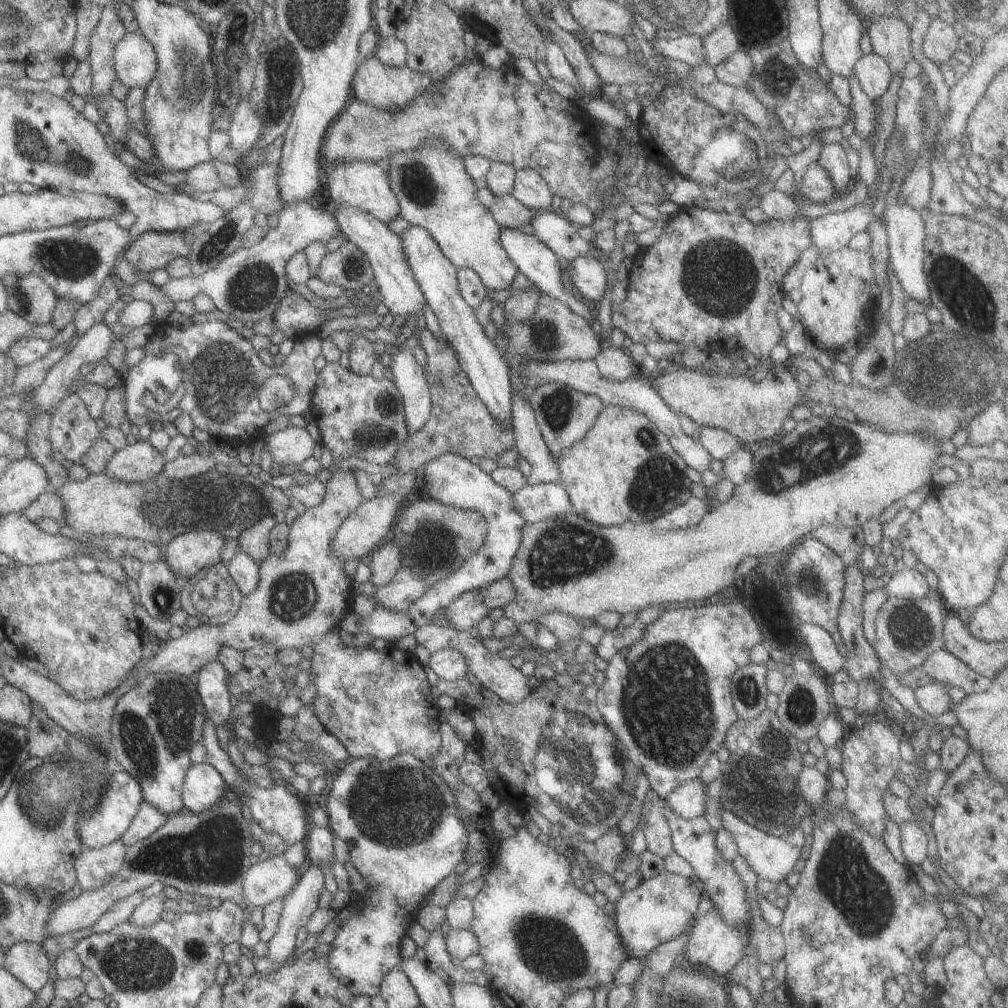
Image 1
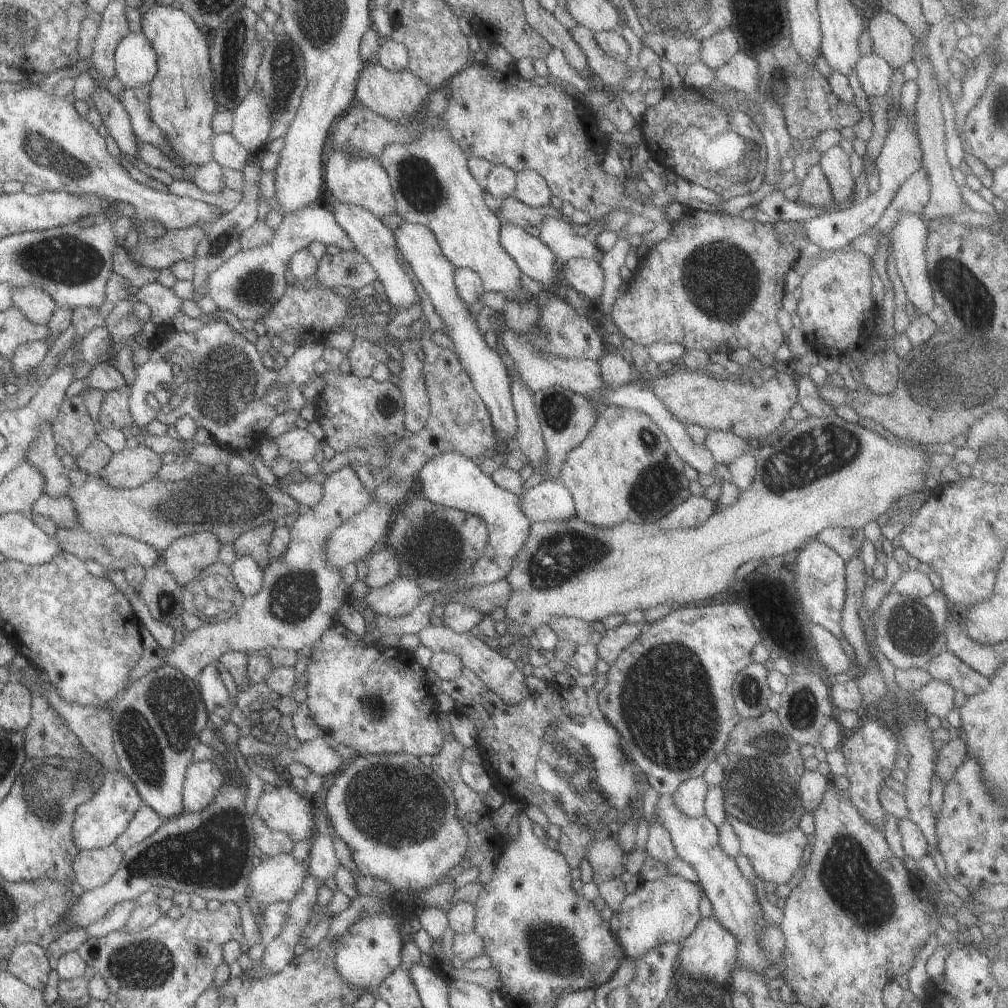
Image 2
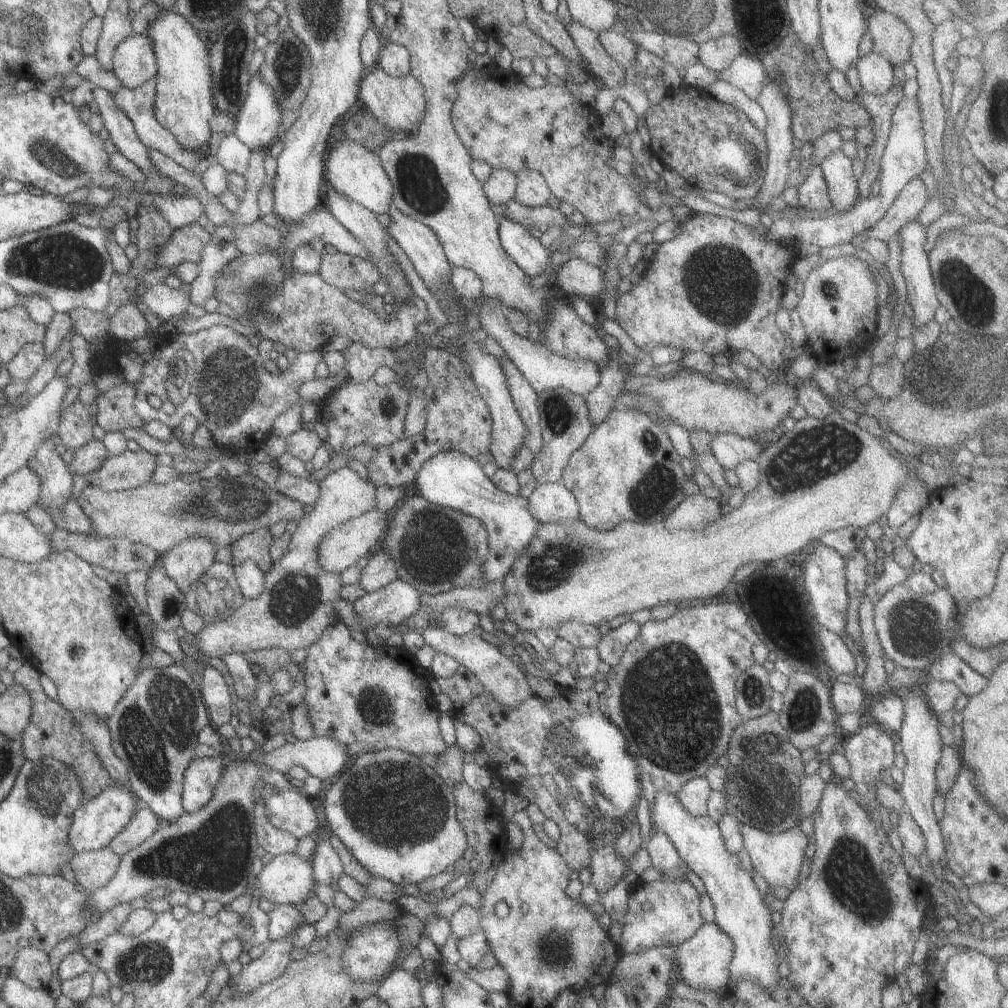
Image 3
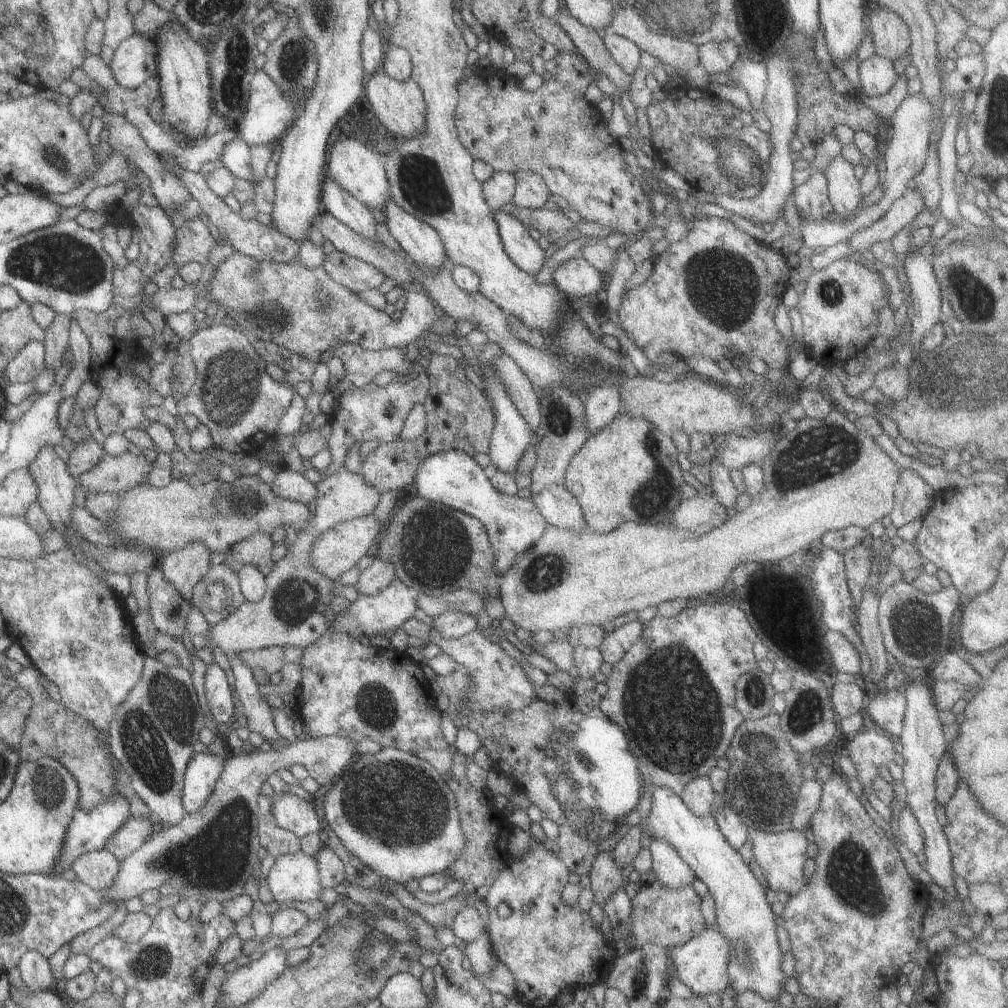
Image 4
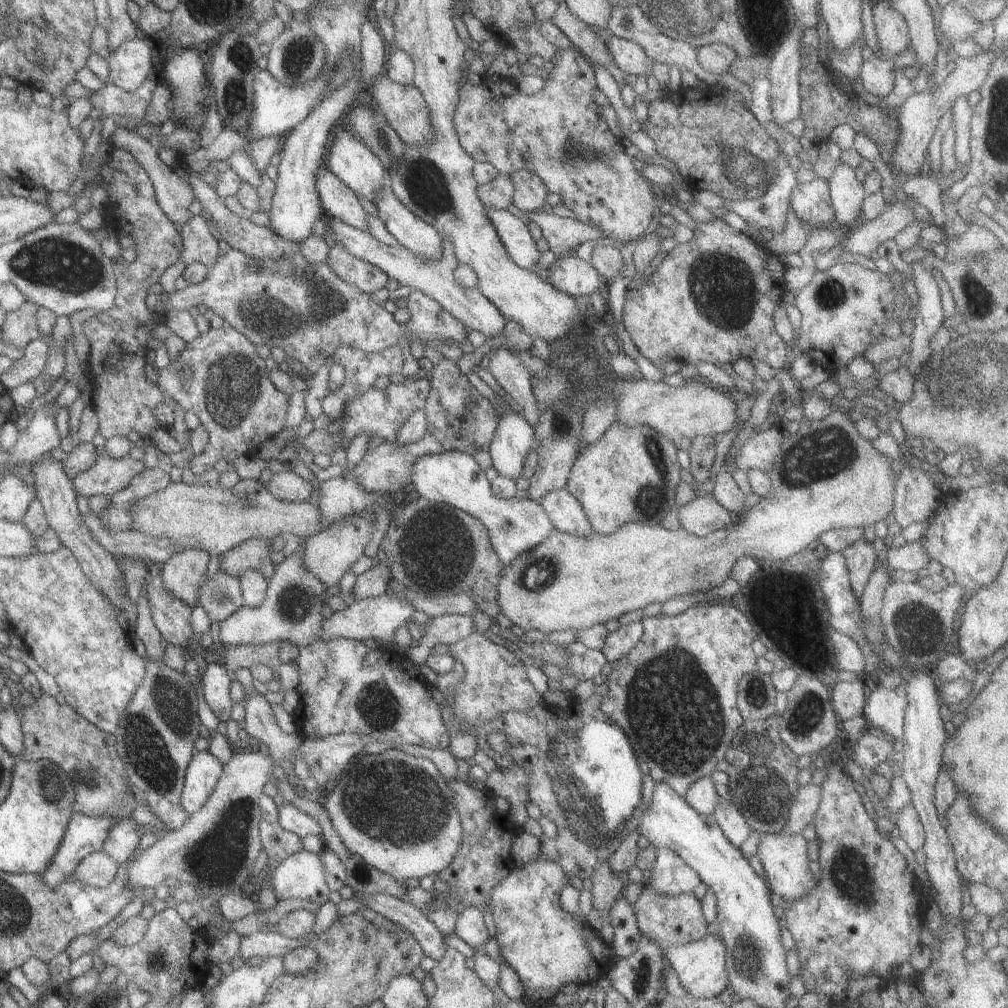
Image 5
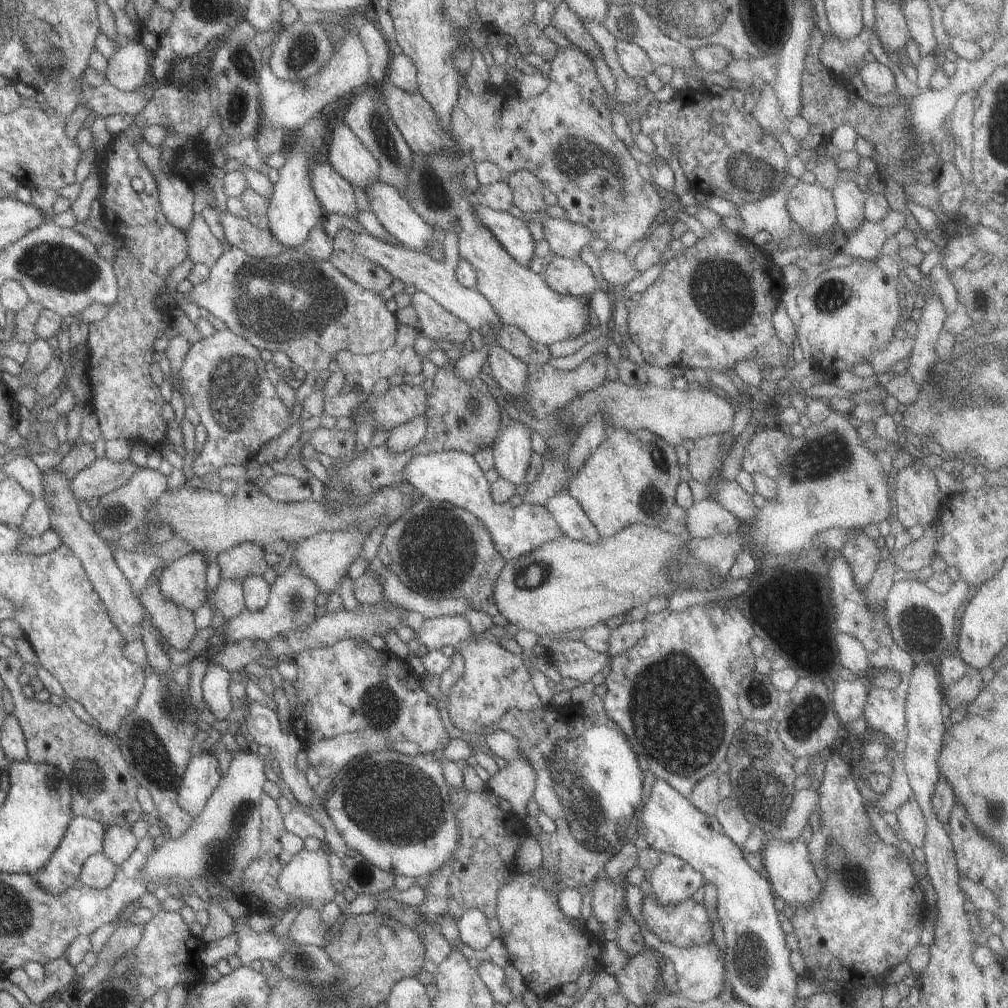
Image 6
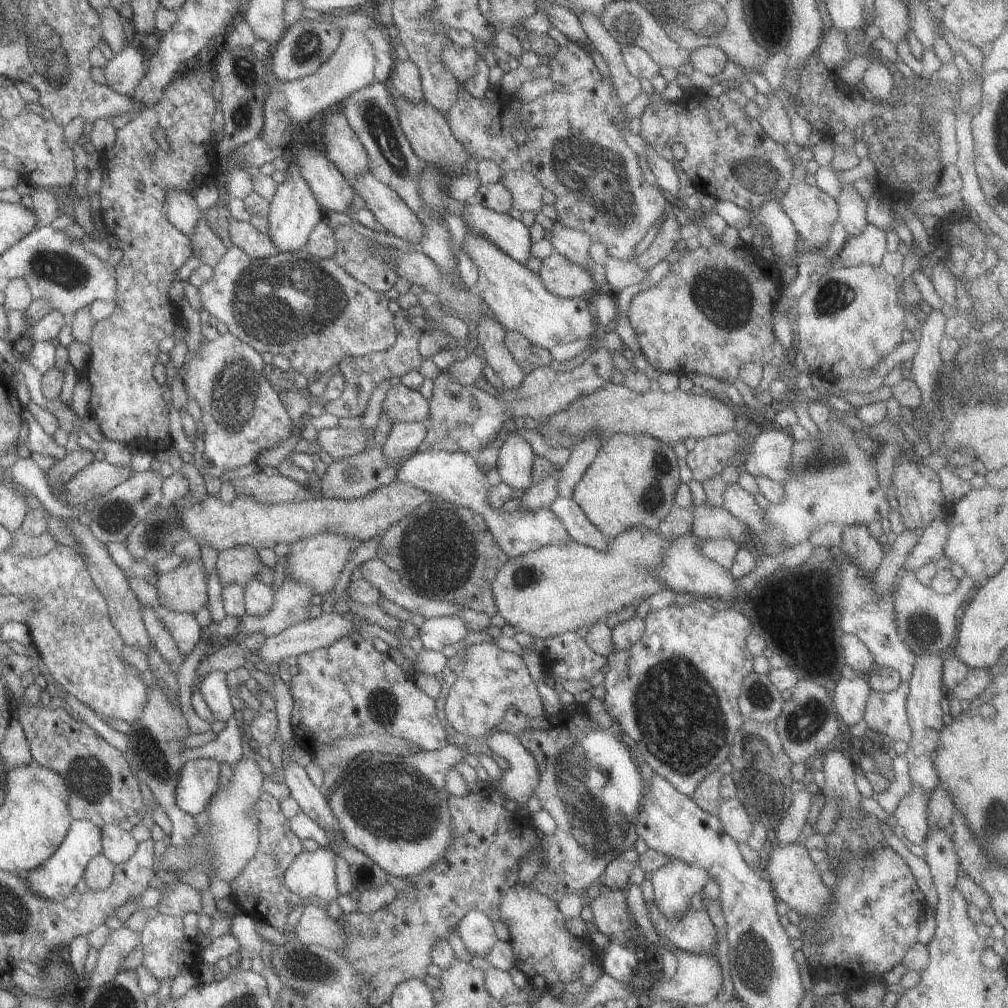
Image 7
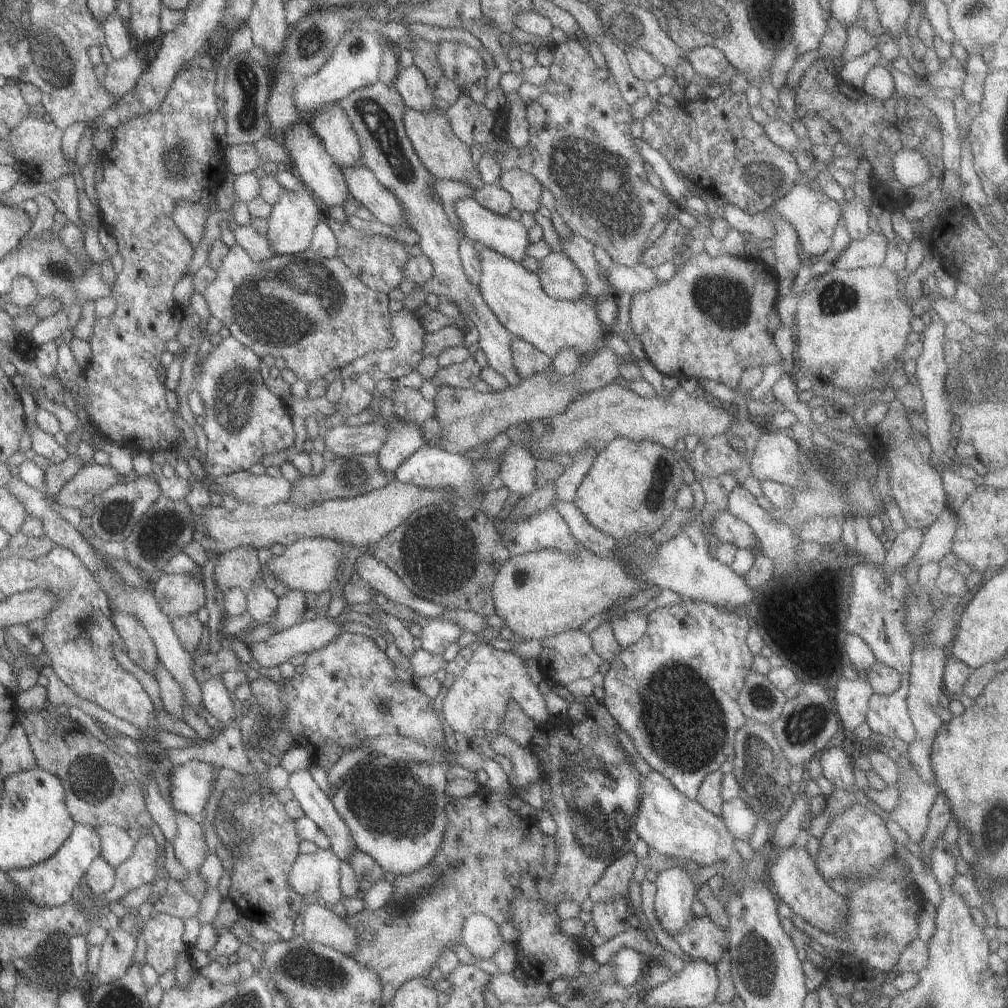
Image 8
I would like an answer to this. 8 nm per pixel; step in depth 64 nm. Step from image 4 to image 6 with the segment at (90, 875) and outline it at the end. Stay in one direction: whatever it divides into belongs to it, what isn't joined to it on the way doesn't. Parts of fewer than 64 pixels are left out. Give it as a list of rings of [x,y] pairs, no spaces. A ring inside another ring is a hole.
[[[102,851],[93,854],[84,862],[78,882],[93,889],[103,889],[115,877],[115,865]]]

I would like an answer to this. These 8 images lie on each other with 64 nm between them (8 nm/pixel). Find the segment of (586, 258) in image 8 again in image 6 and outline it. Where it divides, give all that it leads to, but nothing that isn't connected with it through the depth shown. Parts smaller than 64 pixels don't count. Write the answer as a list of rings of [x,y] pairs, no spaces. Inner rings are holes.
[[[538,214],[537,221],[543,224],[545,239],[553,255],[577,259],[582,248],[595,238],[595,234],[587,227],[566,219],[557,219]]]

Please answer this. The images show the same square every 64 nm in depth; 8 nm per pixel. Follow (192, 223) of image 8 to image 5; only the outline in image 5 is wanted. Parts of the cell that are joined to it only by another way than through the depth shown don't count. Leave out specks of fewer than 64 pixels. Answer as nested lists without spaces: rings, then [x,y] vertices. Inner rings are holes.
[[[120,128],[116,130],[110,138],[108,143],[110,147],[120,147],[126,149],[130,154],[133,154],[136,160],[140,163],[140,166],[148,173],[153,187],[155,188],[155,195],[159,207],[164,211],[164,214],[176,225],[178,228],[185,222],[190,220],[191,214],[189,206],[196,198],[194,196],[192,187],[184,172],[180,169],[169,167],[164,163],[159,154],[159,148],[156,148],[150,141],[147,141],[136,132],[135,129],[131,130]]]

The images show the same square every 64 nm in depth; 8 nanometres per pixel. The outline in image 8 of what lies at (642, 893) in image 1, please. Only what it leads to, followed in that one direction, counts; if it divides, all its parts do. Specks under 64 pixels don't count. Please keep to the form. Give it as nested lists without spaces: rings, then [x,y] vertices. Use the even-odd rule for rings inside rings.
[[[694,916],[684,930],[671,936],[685,954],[716,966],[729,947],[727,931],[714,924],[710,917]]]

